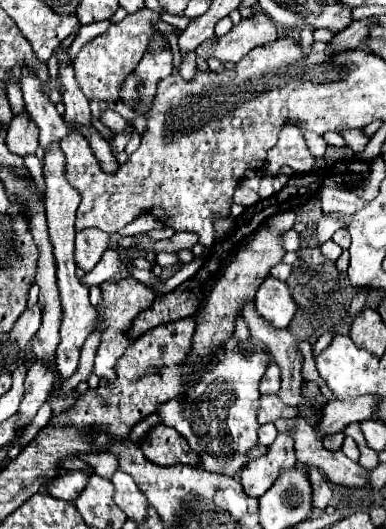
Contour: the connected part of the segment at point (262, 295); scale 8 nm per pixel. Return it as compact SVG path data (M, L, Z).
M267 277L257 289L255 309L275 329L287 329L297 311L297 303L285 281Z

